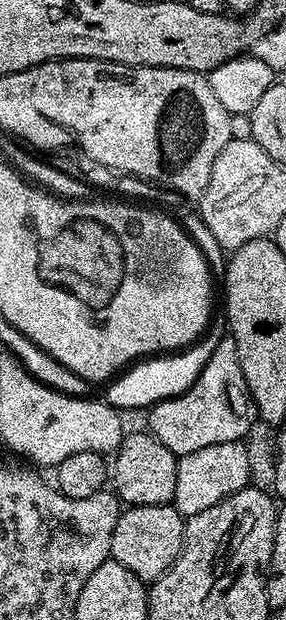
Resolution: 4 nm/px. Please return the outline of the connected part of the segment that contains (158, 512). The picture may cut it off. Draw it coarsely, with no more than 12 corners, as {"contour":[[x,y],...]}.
{"contour":[[171,503],[128,506],[111,558],[144,585],[181,553],[185,516]]}

